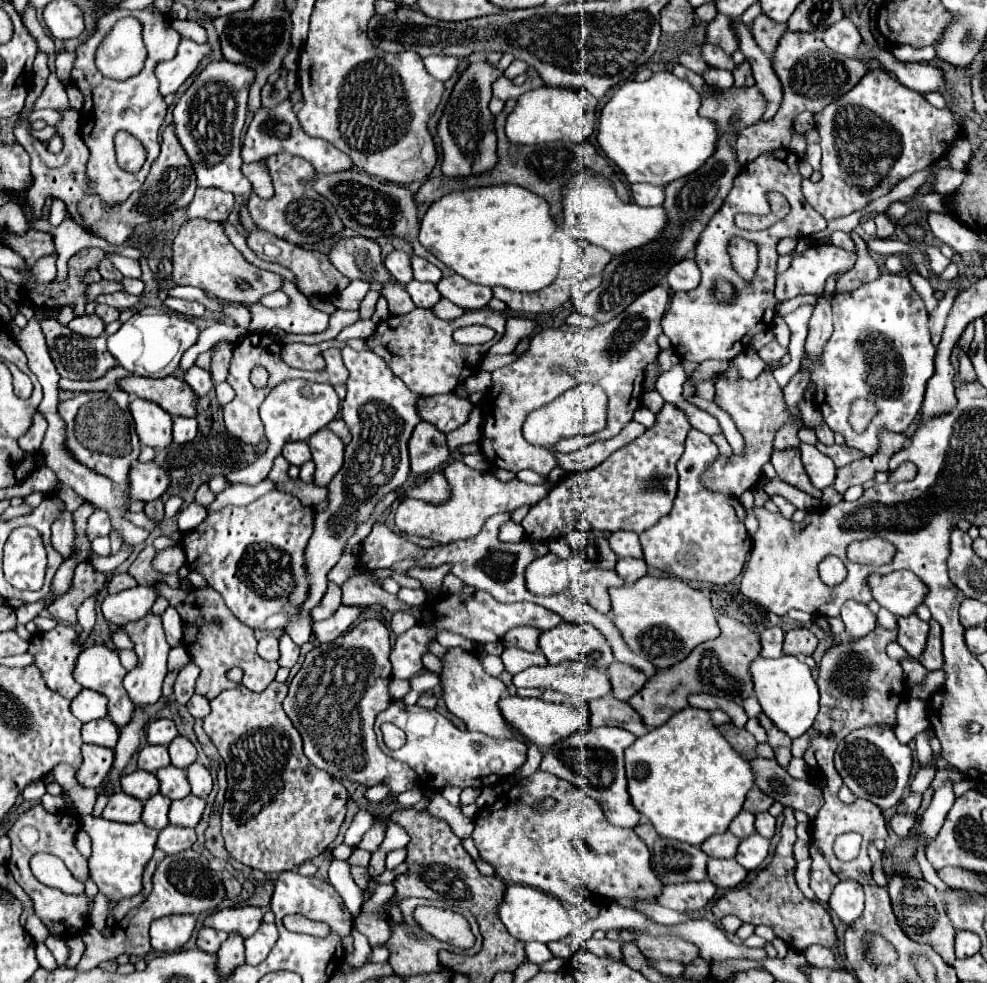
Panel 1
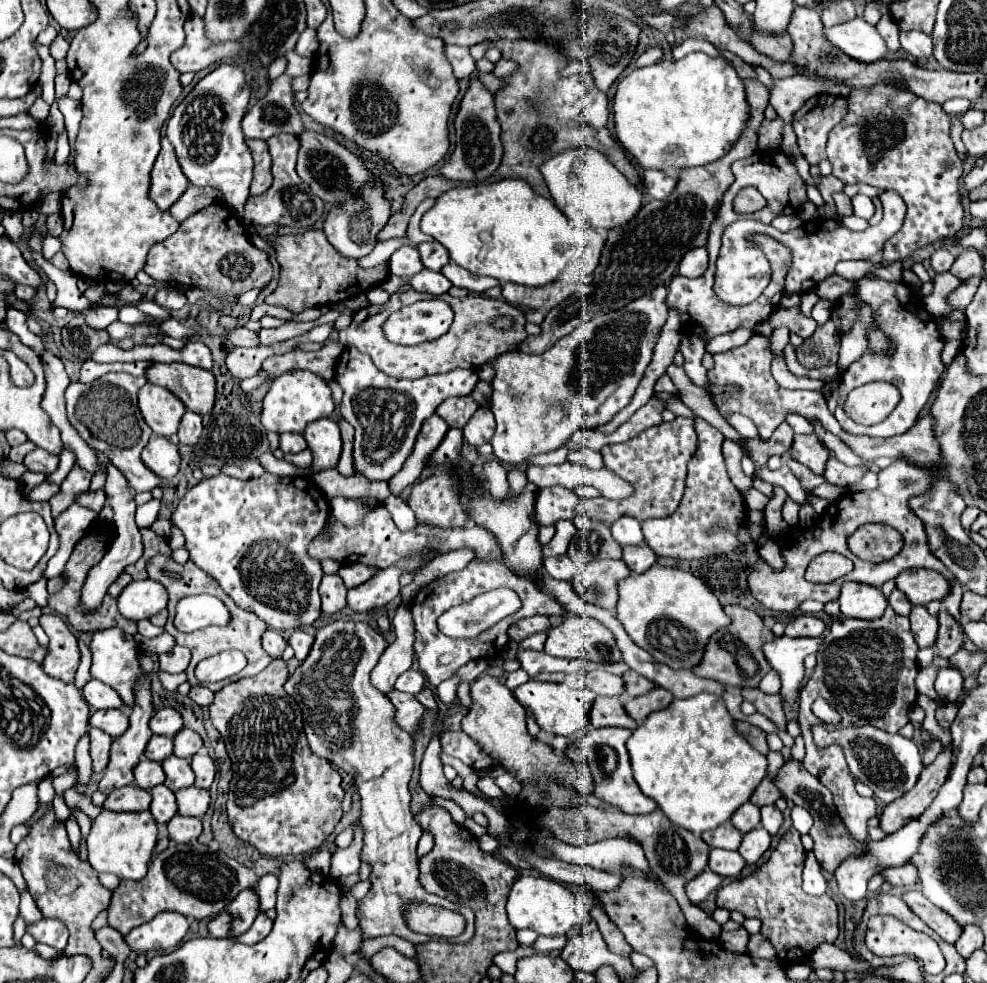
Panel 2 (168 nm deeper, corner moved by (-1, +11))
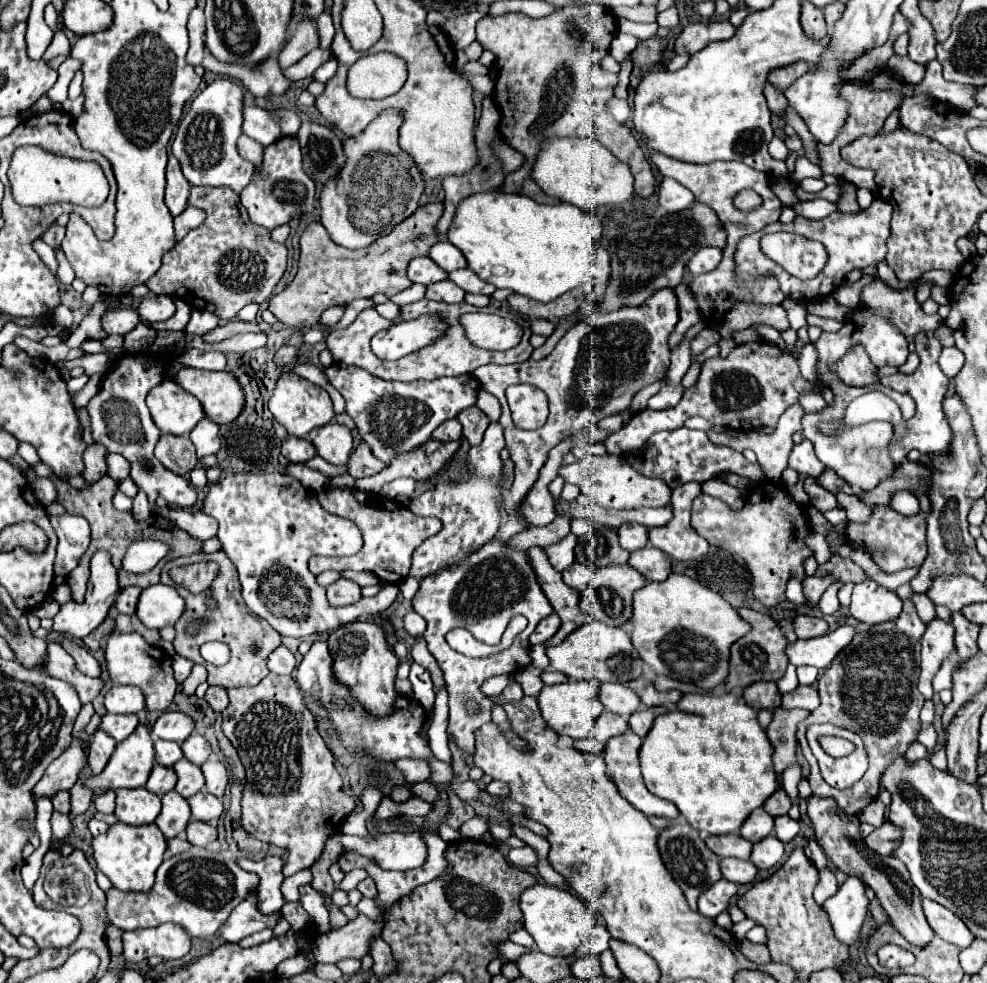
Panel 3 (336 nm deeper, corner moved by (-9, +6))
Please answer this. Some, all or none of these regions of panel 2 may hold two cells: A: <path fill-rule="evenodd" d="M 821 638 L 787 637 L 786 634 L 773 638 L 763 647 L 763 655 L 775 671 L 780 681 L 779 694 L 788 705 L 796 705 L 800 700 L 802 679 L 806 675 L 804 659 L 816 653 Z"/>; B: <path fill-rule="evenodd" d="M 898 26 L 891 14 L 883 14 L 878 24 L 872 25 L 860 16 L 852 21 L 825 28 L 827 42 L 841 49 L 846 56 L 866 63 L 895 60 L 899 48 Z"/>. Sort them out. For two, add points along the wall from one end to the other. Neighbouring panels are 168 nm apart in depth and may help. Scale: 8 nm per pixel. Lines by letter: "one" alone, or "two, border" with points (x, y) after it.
A: one
B: two, border (876, 26), (875, 29), (885, 44), (895, 52)

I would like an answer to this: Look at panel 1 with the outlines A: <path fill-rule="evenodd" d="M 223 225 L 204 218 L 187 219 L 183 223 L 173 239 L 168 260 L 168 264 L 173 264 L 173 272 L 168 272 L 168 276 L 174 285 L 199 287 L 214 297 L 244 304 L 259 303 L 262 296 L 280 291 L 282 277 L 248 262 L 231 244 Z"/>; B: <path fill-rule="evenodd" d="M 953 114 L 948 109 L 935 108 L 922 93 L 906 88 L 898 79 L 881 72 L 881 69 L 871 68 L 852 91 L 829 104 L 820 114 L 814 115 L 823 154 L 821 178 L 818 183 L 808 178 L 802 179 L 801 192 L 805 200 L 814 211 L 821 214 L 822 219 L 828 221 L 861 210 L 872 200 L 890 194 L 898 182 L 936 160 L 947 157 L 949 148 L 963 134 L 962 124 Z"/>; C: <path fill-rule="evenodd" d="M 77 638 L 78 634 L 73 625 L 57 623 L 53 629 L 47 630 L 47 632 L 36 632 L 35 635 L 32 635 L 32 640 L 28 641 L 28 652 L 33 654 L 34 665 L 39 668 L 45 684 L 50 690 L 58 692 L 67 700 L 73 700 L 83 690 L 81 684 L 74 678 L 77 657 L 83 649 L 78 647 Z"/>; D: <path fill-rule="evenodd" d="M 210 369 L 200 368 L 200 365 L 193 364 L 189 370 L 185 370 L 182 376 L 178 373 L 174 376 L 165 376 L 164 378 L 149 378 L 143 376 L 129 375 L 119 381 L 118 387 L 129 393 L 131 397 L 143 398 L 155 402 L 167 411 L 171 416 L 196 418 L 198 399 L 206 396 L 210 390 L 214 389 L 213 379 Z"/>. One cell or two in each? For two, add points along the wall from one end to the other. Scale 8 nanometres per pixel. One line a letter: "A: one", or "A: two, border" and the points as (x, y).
A: one
B: one
C: one
D: two, border (182, 376), (182, 379), (199, 397)

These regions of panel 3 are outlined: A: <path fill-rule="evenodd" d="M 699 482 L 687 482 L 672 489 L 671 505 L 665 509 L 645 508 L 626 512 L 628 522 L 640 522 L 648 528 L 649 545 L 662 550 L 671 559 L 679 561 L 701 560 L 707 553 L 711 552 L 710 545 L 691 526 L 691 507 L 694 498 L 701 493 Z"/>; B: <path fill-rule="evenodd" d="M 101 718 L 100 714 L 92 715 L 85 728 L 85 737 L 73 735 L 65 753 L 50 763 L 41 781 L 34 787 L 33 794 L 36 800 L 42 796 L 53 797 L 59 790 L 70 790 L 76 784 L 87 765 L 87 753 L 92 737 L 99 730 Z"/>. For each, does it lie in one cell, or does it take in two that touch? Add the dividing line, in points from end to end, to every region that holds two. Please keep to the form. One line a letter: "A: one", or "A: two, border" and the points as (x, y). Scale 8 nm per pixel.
A: two, border (670, 506), (671, 517), (667, 522), (649, 529)
B: one

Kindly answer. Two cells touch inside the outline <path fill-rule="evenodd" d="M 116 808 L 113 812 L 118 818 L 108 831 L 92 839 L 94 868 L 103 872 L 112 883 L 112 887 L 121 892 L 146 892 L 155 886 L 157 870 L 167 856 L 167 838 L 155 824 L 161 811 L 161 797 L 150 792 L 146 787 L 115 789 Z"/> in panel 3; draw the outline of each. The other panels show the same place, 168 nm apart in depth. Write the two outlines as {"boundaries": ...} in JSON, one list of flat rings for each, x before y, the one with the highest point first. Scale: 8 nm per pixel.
{"boundaries":[[[146,787,115,789,117,820,129,826,155,823,161,811,161,797]],[[117,821,108,831,92,839,94,868,103,872,112,883,112,887,121,892,146,892,155,886,157,870,167,856,167,838,155,823,144,826,129,826]]]}

